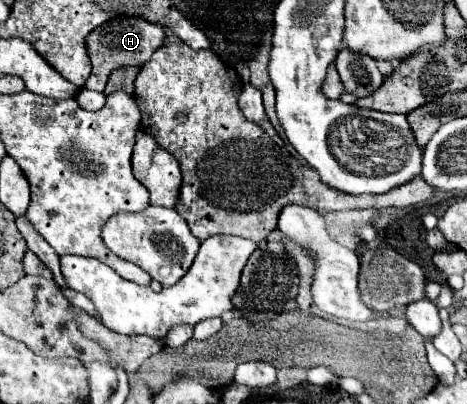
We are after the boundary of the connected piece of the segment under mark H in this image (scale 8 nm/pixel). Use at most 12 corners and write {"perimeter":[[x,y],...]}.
{"perimeter":[[112,19],[86,39],[84,87],[102,93],[114,69],[146,63],[166,37],[144,19]]}

